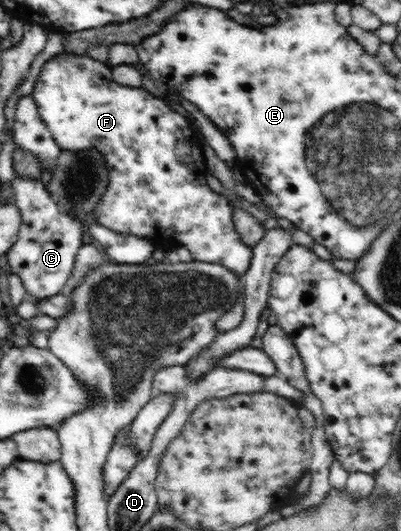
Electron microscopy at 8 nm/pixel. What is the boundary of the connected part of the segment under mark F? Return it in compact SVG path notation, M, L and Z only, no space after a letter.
M68 53L67 55L58 54L42 67L40 76L36 78L33 93L31 94L34 102L36 102L40 118L47 125L47 129L51 132L52 138L61 150L88 151L89 149L95 149L105 157L109 176L104 193L94 206L93 217L98 223L119 234L135 235L145 240L150 239L152 243L156 243L156 239L162 237L162 239L170 241L171 245L185 246L192 254L192 259L206 263L222 264L229 271L234 271L239 277L243 278L251 264L253 256L252 248L242 243L239 233L234 227L232 221L232 206L227 203L227 199L222 193L214 192L206 182L205 176L208 174L208 169L206 168L207 161L202 154L202 143L200 143L200 139L194 137L195 133L193 133L190 123L184 115L176 112L162 98L148 92L143 86L136 88L118 84L111 75L111 69L112 65L109 62L96 62L94 59L88 57L88 55L74 55L73 53Z

